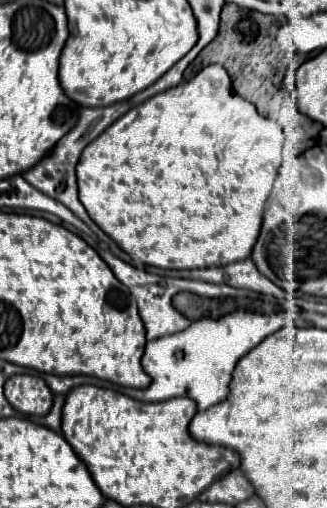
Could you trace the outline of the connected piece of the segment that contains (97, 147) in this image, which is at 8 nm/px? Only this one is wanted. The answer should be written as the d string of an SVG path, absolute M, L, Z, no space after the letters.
M212 64L212 66L206 66L190 82L180 82L178 86L174 86L170 90L164 90L164 92L148 98L146 102L138 104L136 108L128 110L122 118L118 118L112 126L108 126L92 144L88 144L88 148L84 148L84 152L80 156L80 162L76 166L80 202L84 204L90 218L126 254L130 254L132 260L136 260L140 264L156 266L156 268L164 268L164 270L192 270L192 268L208 268L208 266L230 264L232 260L244 260L244 258L250 256L252 244L256 242L256 236L260 234L264 204L270 196L274 178L276 178L278 168L282 164L282 142L284 142L282 128L276 122L272 122L268 118L262 118L248 100L234 94L230 76L224 70L224 66Z

